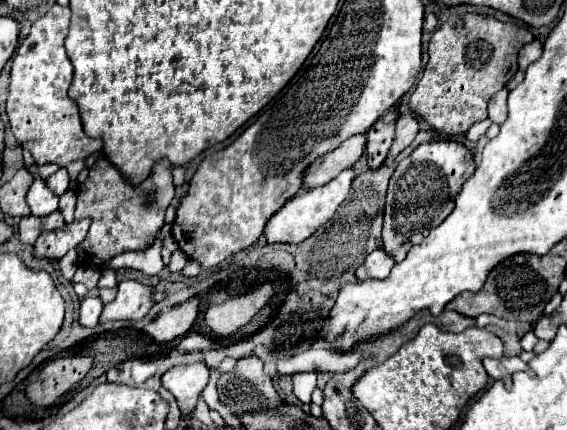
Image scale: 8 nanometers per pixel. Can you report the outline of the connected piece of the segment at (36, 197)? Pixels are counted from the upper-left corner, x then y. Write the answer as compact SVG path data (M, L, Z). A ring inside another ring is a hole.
M34 179L26 193L26 203L34 215L46 215L58 209L58 195L54 195L42 179Z

